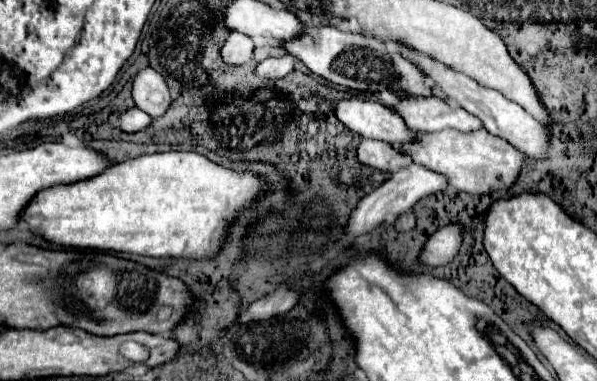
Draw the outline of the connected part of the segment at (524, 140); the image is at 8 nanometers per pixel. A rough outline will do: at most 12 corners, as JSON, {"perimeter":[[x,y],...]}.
{"perimeter":[[396,44],[424,76],[528,158],[544,158],[548,130],[500,92]]}

